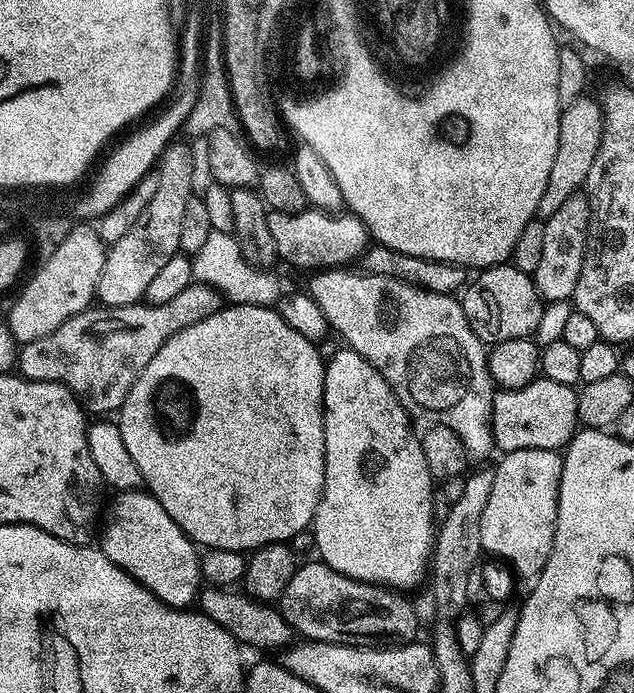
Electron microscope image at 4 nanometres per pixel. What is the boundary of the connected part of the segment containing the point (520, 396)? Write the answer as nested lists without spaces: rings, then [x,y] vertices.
[[[537,378],[521,388],[497,391],[492,397],[492,443],[501,453],[531,448],[564,450],[577,431],[578,392],[571,384]]]

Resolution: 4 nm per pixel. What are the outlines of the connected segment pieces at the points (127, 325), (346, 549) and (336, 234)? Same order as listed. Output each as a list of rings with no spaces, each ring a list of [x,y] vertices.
[[[193,282],[171,302],[137,302],[117,308],[89,306],[62,322],[46,338],[23,345],[18,352],[19,375],[27,380],[65,384],[91,411],[93,408],[100,412],[96,414],[115,413],[122,406],[128,387],[136,381],[136,375],[170,337],[178,334],[178,330],[186,330],[186,326],[194,326],[194,322],[202,322],[202,318],[210,318],[210,314],[220,311],[225,304],[219,289]]]
[[[341,347],[341,352],[336,352],[327,361],[324,369],[324,489],[320,495],[320,501],[316,507],[316,514],[312,517],[310,532],[316,535],[316,548],[320,551],[319,559],[329,564],[334,570],[346,574],[350,578],[360,580],[364,584],[378,584],[387,586],[393,590],[405,590],[404,588],[416,588],[420,583],[425,583],[430,572],[430,561],[436,542],[438,523],[433,512],[434,481],[430,470],[426,466],[426,454],[422,454],[422,446],[417,429],[412,429],[407,410],[400,404],[400,399],[394,394],[394,390],[386,382],[382,374],[366,358],[362,358],[351,348]]]
[[[305,210],[291,216],[268,212],[267,220],[277,257],[296,268],[332,270],[345,265],[342,263],[346,260],[355,261],[370,244],[367,228],[358,217],[351,214],[335,217],[326,212]]]

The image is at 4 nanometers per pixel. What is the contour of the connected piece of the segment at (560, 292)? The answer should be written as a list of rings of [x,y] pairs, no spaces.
[[[576,191],[550,214],[550,218],[543,221],[544,233],[542,234],[542,259],[538,262],[538,270],[534,274],[536,289],[540,291],[541,297],[545,301],[565,300],[571,301],[574,294],[574,286],[578,282],[578,274],[582,274],[582,262],[584,261],[584,251],[588,245],[588,229],[592,227],[592,204],[588,201],[587,195],[583,191]]]

